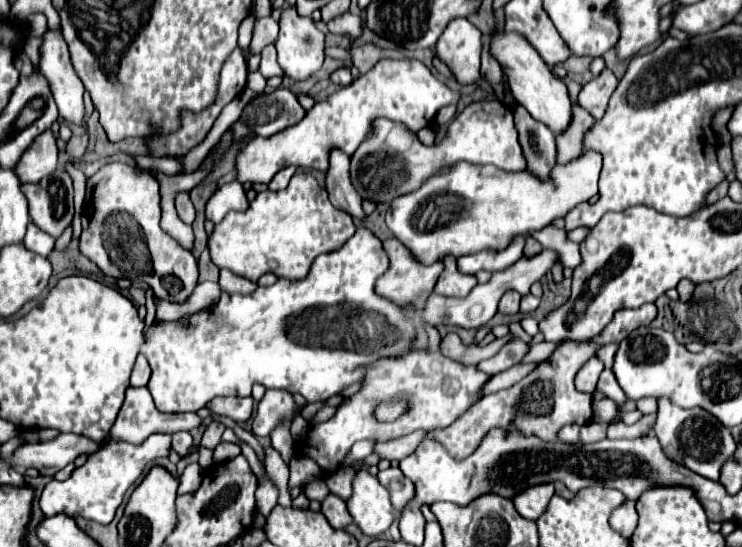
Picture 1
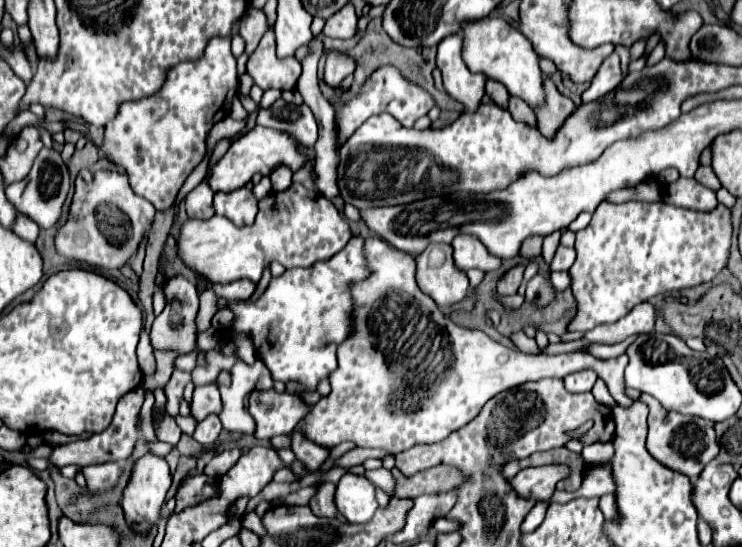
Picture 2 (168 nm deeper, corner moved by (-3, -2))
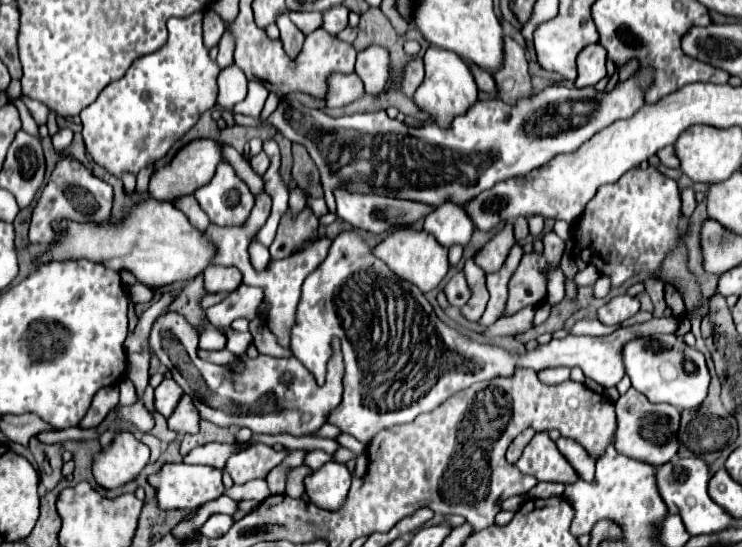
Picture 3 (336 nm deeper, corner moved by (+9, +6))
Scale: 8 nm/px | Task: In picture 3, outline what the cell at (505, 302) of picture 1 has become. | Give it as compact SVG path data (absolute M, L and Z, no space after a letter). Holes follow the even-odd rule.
M506 223L484 247L480 247L474 255L474 261L478 267L482 267L486 273L498 271L510 251L510 247L516 243L514 233L512 233L512 225Z

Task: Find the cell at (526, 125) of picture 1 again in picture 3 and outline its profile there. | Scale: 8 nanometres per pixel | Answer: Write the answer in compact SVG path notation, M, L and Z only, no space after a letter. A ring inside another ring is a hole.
M470 63L470 71L472 71L472 75L476 79L476 85L478 85L480 91L496 91L494 89L494 79L492 79L492 75L488 71L484 71L482 67L478 67L474 63Z

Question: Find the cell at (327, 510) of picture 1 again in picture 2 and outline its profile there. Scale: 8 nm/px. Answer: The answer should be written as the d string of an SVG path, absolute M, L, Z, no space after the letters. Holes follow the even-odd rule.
M322 483L318 489L318 495L310 501L310 509L318 515L318 517L336 517L338 509L334 503L334 493L336 493L336 485L334 483Z

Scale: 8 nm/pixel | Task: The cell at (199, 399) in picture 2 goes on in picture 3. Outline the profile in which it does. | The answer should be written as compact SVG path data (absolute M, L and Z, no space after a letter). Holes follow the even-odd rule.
M162 379L162 383L154 389L154 407L164 417L172 415L172 409L176 407L176 401L180 401L182 389L172 379Z

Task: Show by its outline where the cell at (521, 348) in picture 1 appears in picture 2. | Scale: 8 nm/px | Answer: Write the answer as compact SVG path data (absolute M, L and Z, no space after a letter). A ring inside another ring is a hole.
M576 339L576 341L570 341L570 343L556 343L556 345L548 345L548 347L544 347L544 349L540 349L540 353L542 355L558 355L558 353L572 353L572 351L576 351L576 349L580 349L580 347L584 347L584 345L588 345L588 341L584 341L584 339Z

